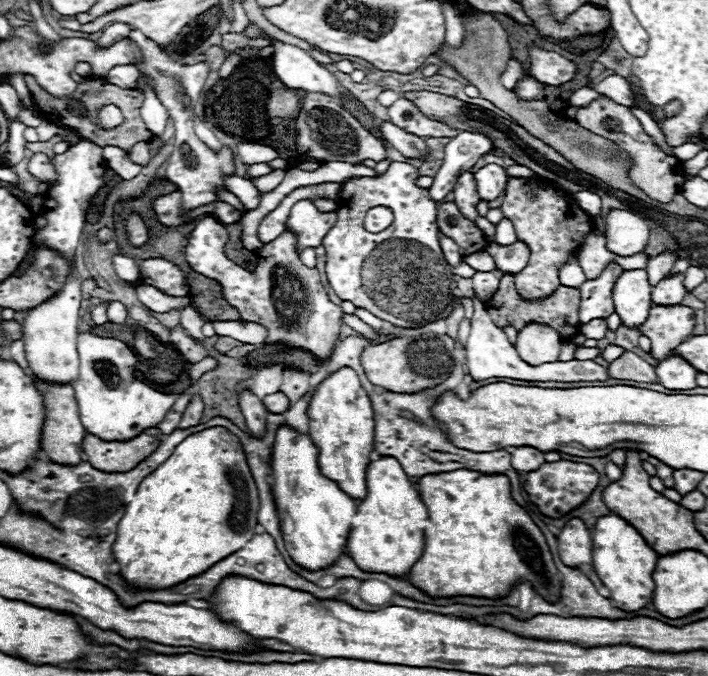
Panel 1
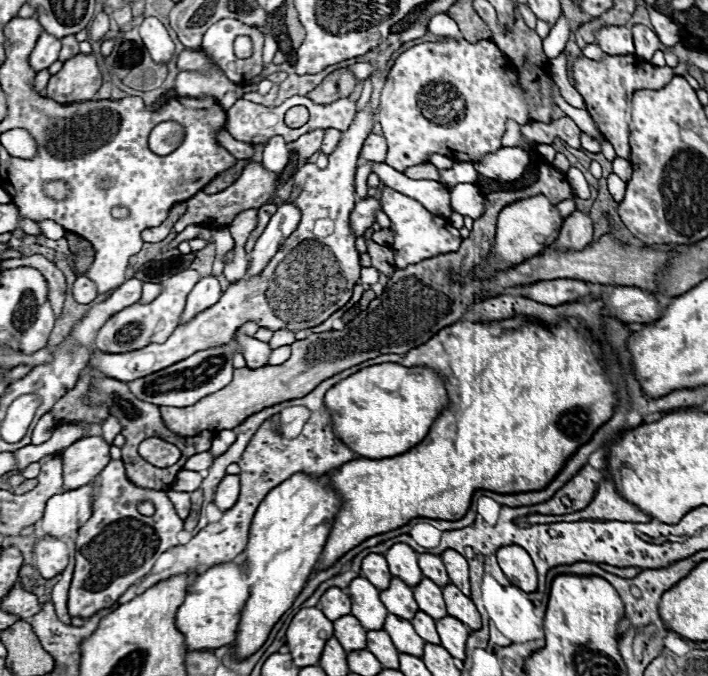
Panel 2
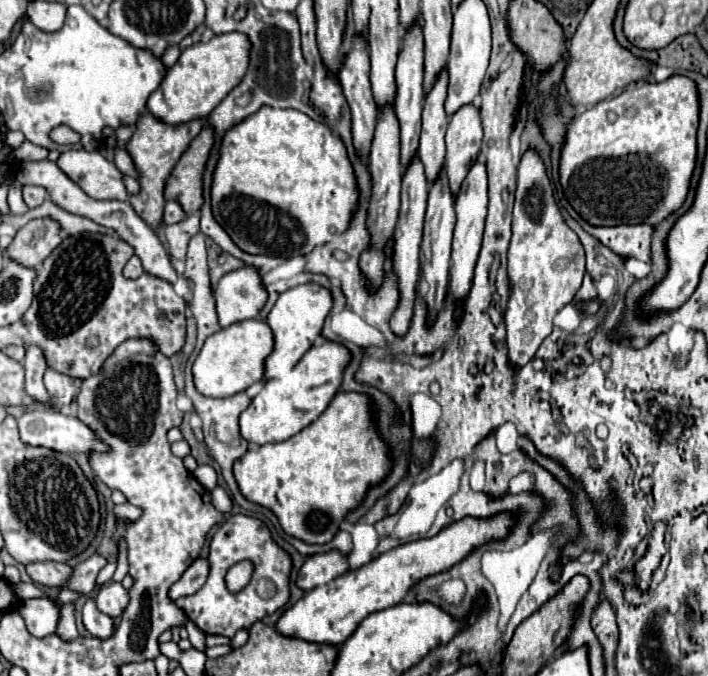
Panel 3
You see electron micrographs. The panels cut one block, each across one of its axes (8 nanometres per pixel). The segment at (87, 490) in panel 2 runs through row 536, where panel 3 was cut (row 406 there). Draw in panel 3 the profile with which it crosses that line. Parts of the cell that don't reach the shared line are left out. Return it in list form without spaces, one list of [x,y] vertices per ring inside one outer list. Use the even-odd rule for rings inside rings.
[[[46,368],[44,372],[44,386],[50,392],[50,396],[54,396],[54,400],[58,400],[58,408],[68,406],[76,400],[78,388],[80,388],[80,380],[74,380],[66,374],[60,374],[52,368]]]

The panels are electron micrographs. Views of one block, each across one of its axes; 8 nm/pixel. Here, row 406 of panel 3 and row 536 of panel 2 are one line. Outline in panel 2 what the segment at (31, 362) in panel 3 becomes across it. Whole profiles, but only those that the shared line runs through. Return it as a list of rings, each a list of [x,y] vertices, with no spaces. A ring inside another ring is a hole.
[[[42,538],[34,546],[34,562],[44,578],[58,576],[69,562],[68,548],[58,538]]]

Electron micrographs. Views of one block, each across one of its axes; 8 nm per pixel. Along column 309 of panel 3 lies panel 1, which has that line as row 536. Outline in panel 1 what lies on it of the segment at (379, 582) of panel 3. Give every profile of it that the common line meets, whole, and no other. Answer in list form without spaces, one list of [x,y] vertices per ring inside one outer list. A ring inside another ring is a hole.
[[[616,514],[602,516],[596,522],[596,528],[592,530],[592,548],[594,548],[592,566],[598,578],[602,580],[602,584],[610,590],[612,604],[616,604],[616,608],[624,612],[638,612],[642,608],[648,608],[654,600],[654,590],[656,590],[652,574],[656,570],[658,554],[646,544],[640,532]]]

